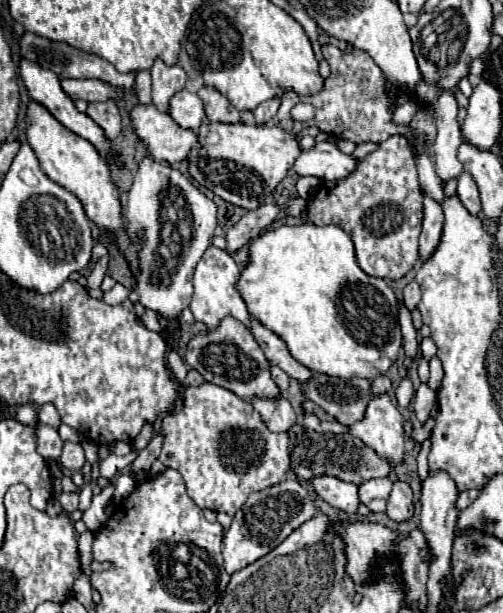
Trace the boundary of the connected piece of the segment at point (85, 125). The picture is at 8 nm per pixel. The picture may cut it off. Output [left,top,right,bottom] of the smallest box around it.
[19,59,111,155]

